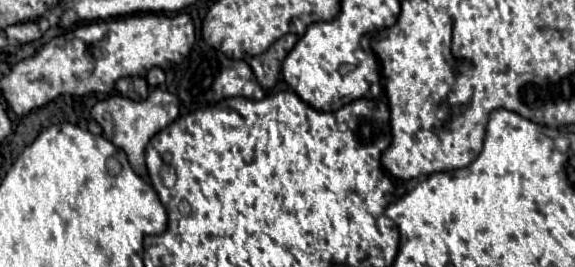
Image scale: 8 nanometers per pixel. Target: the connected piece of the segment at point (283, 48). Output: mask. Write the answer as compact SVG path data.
M288 34L288 36L282 36L278 42L272 44L272 48L268 48L266 54L262 56L254 56L250 60L250 66L258 78L258 82L264 86L264 88L272 88L278 80L278 74L280 74L280 62L284 60L284 56L292 50L292 46L296 44L298 36L294 34Z

